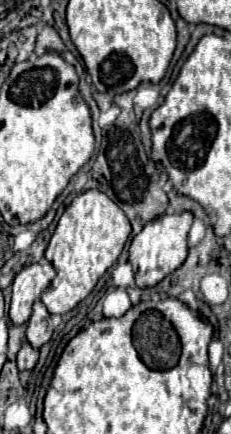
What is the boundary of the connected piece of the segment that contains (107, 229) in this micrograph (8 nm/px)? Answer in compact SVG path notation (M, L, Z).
M89 189L77 195L63 211L45 251L45 257L57 271L55 279L41 293L41 301L47 311L51 315L63 315L83 301L93 291L101 275L115 265L129 233L129 219L103 191Z

